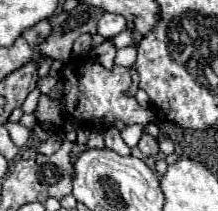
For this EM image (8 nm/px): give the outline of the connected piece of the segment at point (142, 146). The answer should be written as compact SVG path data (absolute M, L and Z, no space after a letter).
M143 135L141 137L141 141L139 141L139 151L143 153L143 155L157 155L159 153L159 145L157 145L157 139L155 137L151 137L151 135Z

